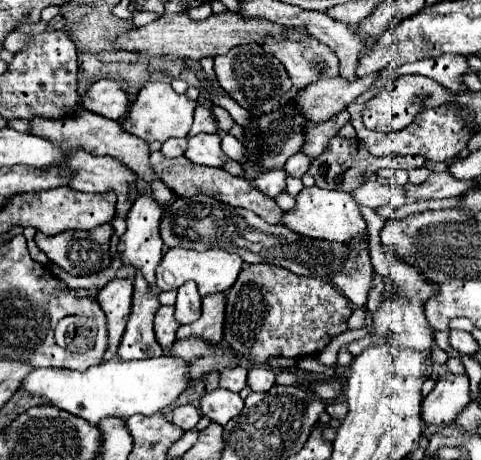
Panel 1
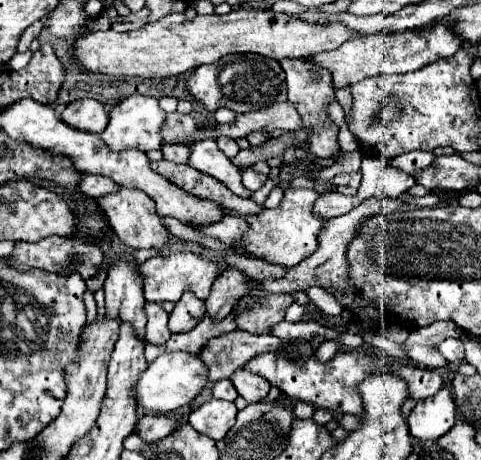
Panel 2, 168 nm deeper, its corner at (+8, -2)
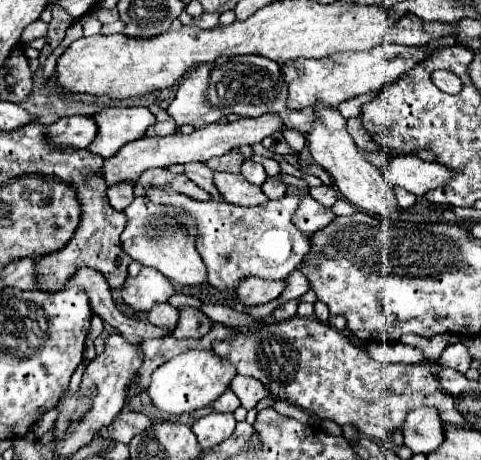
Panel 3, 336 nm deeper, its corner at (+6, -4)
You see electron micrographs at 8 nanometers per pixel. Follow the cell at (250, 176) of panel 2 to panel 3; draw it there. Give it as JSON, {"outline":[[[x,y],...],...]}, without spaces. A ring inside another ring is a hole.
{"outline":[[[246,159],[244,163],[242,163],[242,175],[250,181],[250,183],[254,183],[254,185],[262,185],[264,183],[264,179],[266,179],[266,173],[264,173],[264,167],[260,165],[260,163],[256,163],[256,161],[252,161],[252,159]]]}

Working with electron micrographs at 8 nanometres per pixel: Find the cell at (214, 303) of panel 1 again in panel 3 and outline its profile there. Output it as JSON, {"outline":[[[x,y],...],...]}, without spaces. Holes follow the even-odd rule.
{"outline":[[[250,277],[240,283],[238,287],[238,299],[246,305],[264,305],[282,295],[286,287],[286,281],[264,281]]]}

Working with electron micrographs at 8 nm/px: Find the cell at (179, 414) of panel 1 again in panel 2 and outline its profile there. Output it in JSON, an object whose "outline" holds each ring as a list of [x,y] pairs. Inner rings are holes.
{"outline":[[[142,415],[138,419],[138,423],[140,423],[140,433],[138,435],[146,441],[160,441],[160,439],[172,435],[176,425],[178,425],[168,415]]]}

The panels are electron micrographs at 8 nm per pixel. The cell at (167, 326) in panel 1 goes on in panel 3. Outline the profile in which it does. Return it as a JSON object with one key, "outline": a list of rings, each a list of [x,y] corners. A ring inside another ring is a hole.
{"outline":[[[160,303],[156,305],[150,313],[148,313],[148,321],[152,325],[158,325],[158,327],[168,327],[168,329],[174,329],[176,323],[178,323],[178,309],[174,309],[172,305],[168,303]]]}

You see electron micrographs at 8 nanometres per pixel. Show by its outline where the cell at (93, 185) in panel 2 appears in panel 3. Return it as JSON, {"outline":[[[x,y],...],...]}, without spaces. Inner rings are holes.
{"outline":[[[122,183],[122,185],[114,185],[108,189],[108,201],[112,203],[112,207],[116,211],[124,211],[132,201],[134,201],[134,193],[132,193],[132,183]]]}

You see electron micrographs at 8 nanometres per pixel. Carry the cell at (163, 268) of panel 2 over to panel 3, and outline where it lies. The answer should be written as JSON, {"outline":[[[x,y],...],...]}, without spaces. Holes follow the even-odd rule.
{"outline":[[[142,267],[136,277],[128,277],[122,287],[122,299],[134,311],[150,311],[156,303],[166,303],[170,295],[180,289],[170,283],[168,277],[158,273],[156,269]]]}

